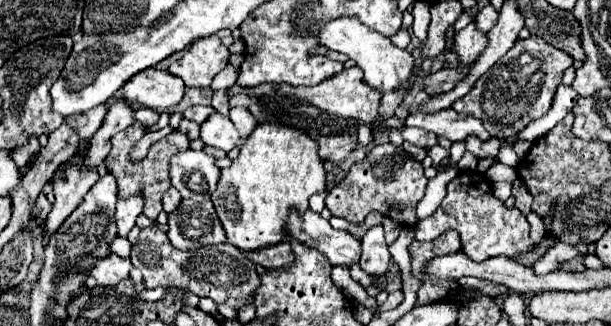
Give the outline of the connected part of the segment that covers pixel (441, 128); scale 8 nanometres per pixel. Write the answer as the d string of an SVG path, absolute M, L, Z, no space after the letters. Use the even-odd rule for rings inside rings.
M453 108L435 112L435 114L423 114L423 112L413 112L405 120L407 126L419 126L429 132L435 132L437 136L445 136L451 142L465 142L469 136L475 136L479 140L489 140L489 132L483 128L481 120L473 116L463 116L457 114Z

